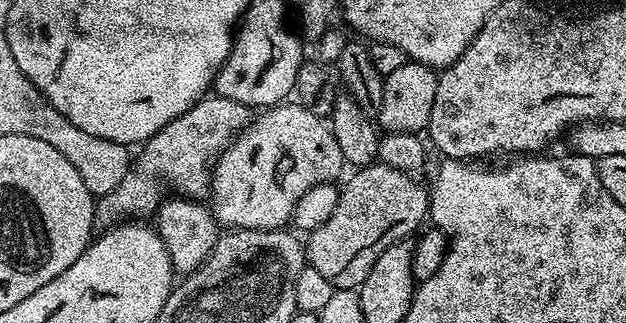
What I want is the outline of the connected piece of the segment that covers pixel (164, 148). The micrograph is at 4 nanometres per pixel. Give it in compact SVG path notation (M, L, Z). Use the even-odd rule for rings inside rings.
M208 94L198 100L193 107L185 110L185 114L173 118L169 126L157 130L157 134L143 141L143 153L134 157L117 190L109 190L109 194L98 197L95 206L96 225L106 230L132 218L147 218L147 215L150 217L155 214L165 196L163 176L169 183L175 184L176 193L191 198L206 197L215 161L252 119L252 109L246 108L241 102L233 102L233 98L228 96Z

